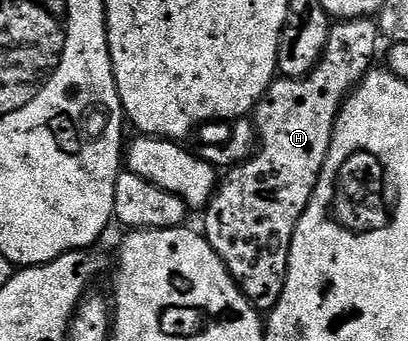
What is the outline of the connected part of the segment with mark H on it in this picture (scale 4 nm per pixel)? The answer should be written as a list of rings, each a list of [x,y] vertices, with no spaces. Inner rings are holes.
[[[373,17],[341,19],[329,30],[327,47],[316,67],[305,77],[281,77],[274,80],[261,96],[251,120],[257,126],[259,148],[248,161],[234,165],[224,174],[217,192],[203,210],[205,229],[203,235],[211,243],[215,255],[223,259],[231,279],[243,295],[258,309],[268,311],[279,303],[289,270],[289,248],[295,227],[311,203],[311,195],[319,183],[323,163],[329,154],[333,138],[333,124],[341,114],[346,97],[361,84],[365,74],[374,68],[373,56],[377,53],[377,40],[383,34]]]

